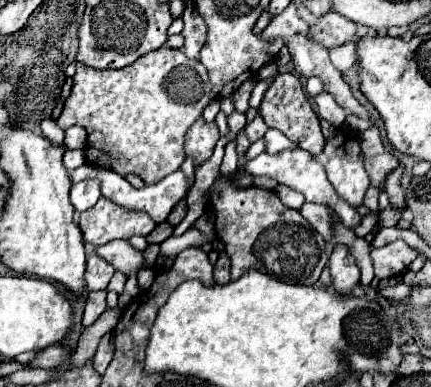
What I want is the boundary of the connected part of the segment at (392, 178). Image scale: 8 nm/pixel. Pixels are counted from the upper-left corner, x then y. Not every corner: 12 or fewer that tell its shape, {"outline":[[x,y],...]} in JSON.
{"outline":[[400,164],[386,178],[390,206],[404,208],[400,188],[404,166]]}

